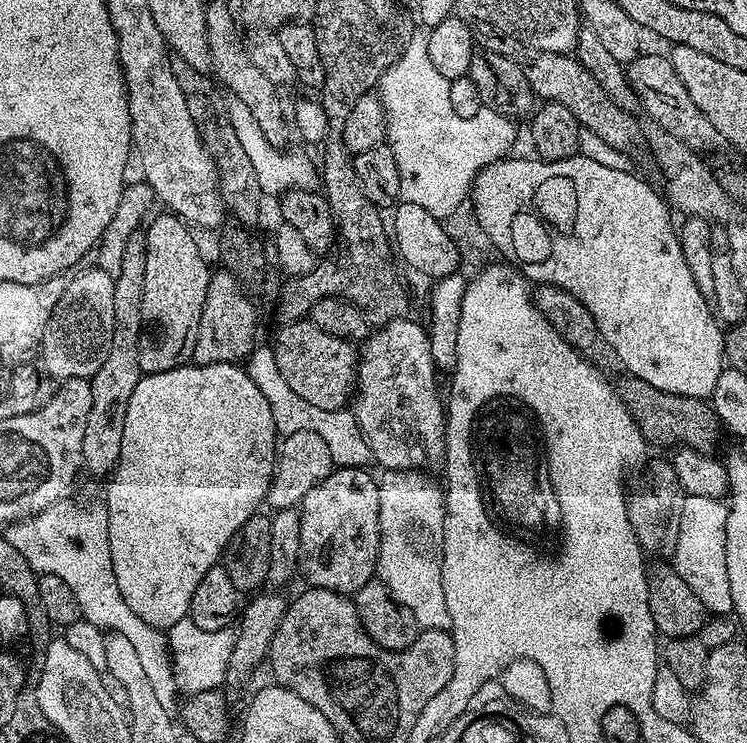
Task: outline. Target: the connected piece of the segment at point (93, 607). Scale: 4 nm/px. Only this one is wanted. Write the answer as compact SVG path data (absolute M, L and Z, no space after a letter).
M65 498L36 515L9 525L4 535L38 576L62 578L62 582L73 590L83 619L103 631L129 639L141 659L157 701L162 707L173 709L180 691L173 674L168 637L161 629L142 622L118 589L113 555L110 553L107 507L103 503L86 506L72 501L72 498Z

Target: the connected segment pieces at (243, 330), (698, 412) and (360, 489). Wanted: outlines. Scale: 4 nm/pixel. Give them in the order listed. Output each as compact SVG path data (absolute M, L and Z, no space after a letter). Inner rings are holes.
M216 270L206 290L202 318L198 322L198 342L192 360L197 364L234 364L247 361L258 343L256 337L256 308L243 292L241 281L231 272Z
M625 375L624 381L618 384L618 391L626 410L630 410L632 422L639 426L640 435L645 441L657 440L660 444L672 444L685 448L697 448L700 452L711 453L716 444L716 435L722 432L722 425L716 418L716 413L705 401L698 398L686 398L678 394L666 394L662 390L656 390L650 386L650 382L642 382L642 378Z
M337 467L318 486L314 486L303 500L299 501L300 521L302 522L302 538L300 539L300 572L309 581L307 582L313 588L325 588L331 592L342 592L345 594L354 594L362 586L366 586L368 580L376 576L376 559L380 553L380 511L378 510L378 480L374 475L368 473L367 467L362 468L341 468Z

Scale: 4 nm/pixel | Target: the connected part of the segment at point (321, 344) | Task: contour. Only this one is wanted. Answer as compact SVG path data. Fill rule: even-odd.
M308 318L284 322L279 327L276 344L271 345L271 350L278 362L278 370L282 370L282 378L286 378L286 386L310 402L310 406L331 412L341 411L349 403L356 386L357 345L342 338L334 338L334 334L326 334L326 330Z

